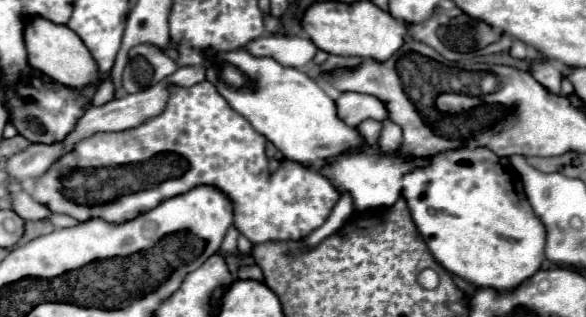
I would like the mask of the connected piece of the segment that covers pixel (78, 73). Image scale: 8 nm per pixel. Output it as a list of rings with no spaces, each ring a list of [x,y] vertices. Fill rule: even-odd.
[[[35,16],[25,22],[23,40],[27,48],[27,64],[49,78],[55,78],[55,82],[75,88],[83,88],[85,84],[97,82],[99,70],[95,70],[95,62],[91,62],[87,46],[83,46],[83,42],[79,42],[79,36],[65,24],[55,24],[51,20]]]

